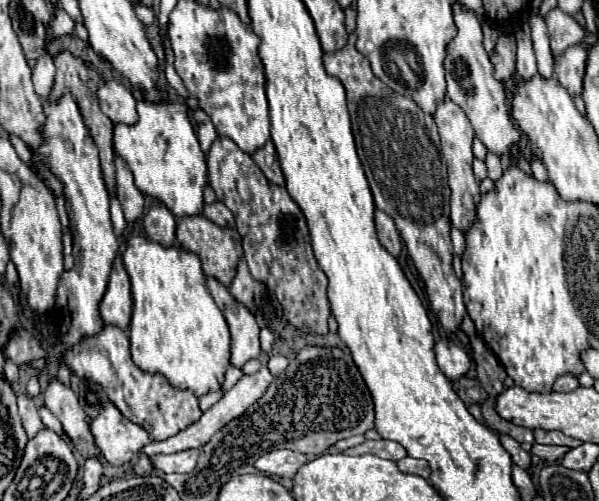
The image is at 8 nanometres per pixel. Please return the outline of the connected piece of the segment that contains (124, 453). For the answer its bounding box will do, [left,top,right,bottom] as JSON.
[89,403,151,465]

